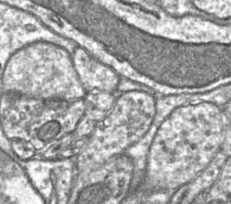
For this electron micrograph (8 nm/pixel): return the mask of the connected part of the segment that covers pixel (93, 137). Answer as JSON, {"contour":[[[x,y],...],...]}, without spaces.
{"contour":[[[143,91],[117,93],[110,112],[96,122],[85,147],[76,157],[76,174],[88,173],[102,166],[111,158],[124,154],[132,144],[138,142],[148,131],[156,113],[156,98]]]}

